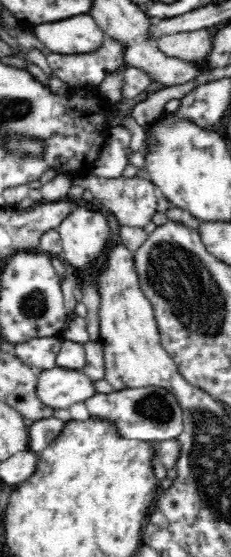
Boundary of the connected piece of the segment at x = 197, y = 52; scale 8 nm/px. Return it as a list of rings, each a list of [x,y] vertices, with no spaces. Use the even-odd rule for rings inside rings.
[[[205,29],[165,34],[155,41],[156,47],[168,58],[191,62],[203,60],[211,53],[214,37]]]

